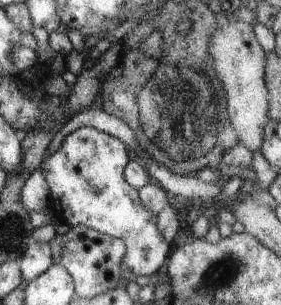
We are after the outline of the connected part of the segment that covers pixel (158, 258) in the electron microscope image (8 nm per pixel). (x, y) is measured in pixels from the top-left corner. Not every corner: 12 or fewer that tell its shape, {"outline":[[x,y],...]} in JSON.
{"outline":[[80,127],[44,159],[59,222],[122,239],[121,275],[171,255],[124,179],[133,154]]}

